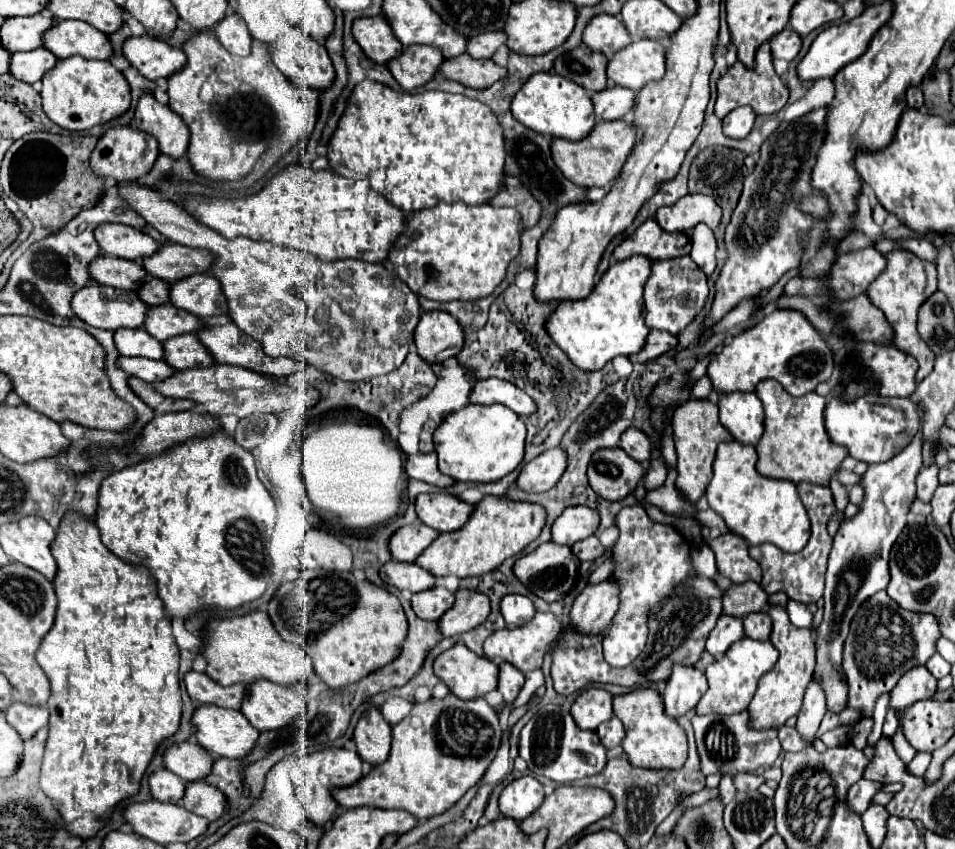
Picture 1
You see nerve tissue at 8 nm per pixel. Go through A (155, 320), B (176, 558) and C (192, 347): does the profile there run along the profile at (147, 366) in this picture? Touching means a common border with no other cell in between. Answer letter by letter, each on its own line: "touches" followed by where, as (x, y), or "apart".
A: apart
B: apart
C: touches (170, 364)

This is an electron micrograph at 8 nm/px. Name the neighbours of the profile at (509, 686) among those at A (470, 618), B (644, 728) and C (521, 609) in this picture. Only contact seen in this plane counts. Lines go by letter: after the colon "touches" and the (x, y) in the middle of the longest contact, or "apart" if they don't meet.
A: apart
B: apart
C: apart

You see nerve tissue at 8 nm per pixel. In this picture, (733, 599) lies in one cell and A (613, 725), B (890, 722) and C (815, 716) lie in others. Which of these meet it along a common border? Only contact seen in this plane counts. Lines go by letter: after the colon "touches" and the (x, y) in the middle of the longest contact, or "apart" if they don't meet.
A: apart
B: apart
C: apart

